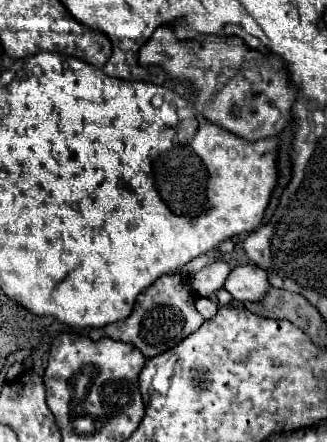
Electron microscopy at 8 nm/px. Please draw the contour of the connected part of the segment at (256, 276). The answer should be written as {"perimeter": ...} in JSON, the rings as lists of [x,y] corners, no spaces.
{"perimeter":[[[239,265],[231,271],[223,287],[233,295],[233,299],[245,303],[263,299],[263,295],[267,295],[267,291],[271,289],[271,283],[269,275],[261,267]]]}

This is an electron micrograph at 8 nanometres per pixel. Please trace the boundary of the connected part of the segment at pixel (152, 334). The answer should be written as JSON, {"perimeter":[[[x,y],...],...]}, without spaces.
{"perimeter":[[[181,273],[163,275],[137,297],[133,313],[127,319],[117,321],[115,325],[105,327],[105,329],[89,329],[89,337],[93,341],[97,341],[101,337],[111,337],[111,339],[131,343],[147,359],[161,355],[161,353],[173,349],[175,345],[179,345],[183,339],[187,339],[191,333],[195,333],[205,323],[205,319],[195,309],[195,301],[197,301],[197,297],[195,297],[193,289],[189,287],[187,275],[181,275]]]}

